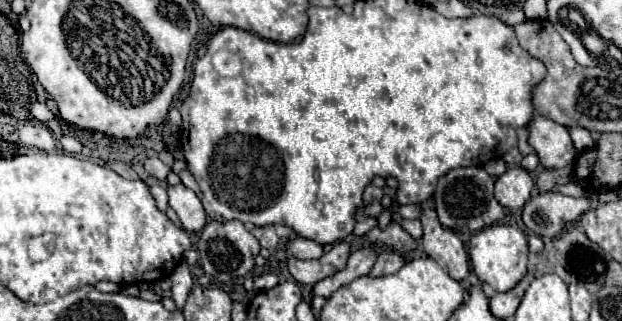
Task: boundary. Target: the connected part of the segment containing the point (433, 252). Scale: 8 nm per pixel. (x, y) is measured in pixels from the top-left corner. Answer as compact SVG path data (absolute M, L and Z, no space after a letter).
M424 208L420 216L424 236L422 236L422 248L424 252L440 264L442 270L446 270L454 280L464 280L468 276L468 256L464 250L464 244L460 238L446 230L438 222L438 214L434 208Z

